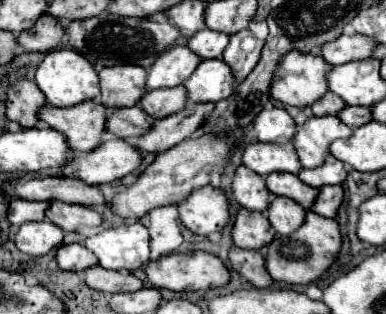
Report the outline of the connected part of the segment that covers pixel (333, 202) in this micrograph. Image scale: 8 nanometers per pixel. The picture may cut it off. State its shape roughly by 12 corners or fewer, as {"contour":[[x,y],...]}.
{"contour":[[321,186],[311,212],[335,218],[341,186]]}

